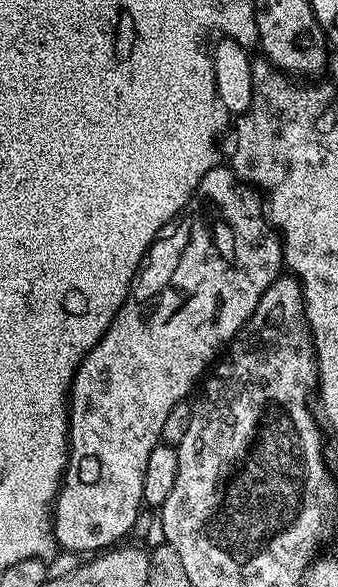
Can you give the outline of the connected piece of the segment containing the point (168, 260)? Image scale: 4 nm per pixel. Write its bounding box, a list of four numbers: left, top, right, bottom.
[54,166,283,554]

